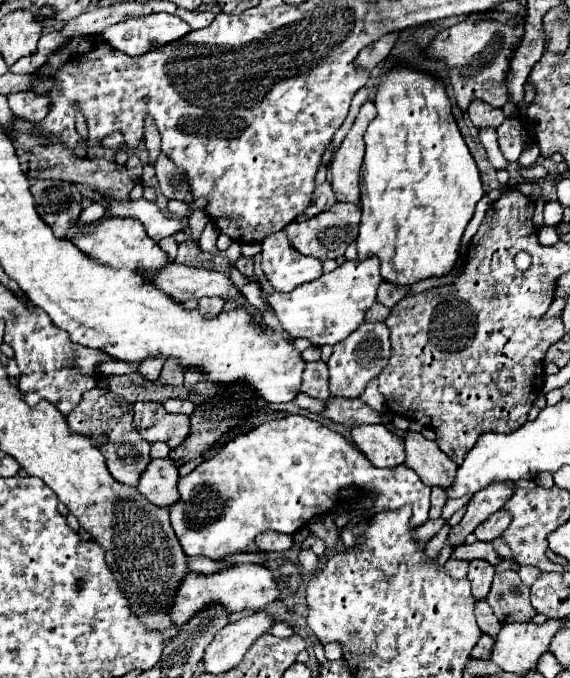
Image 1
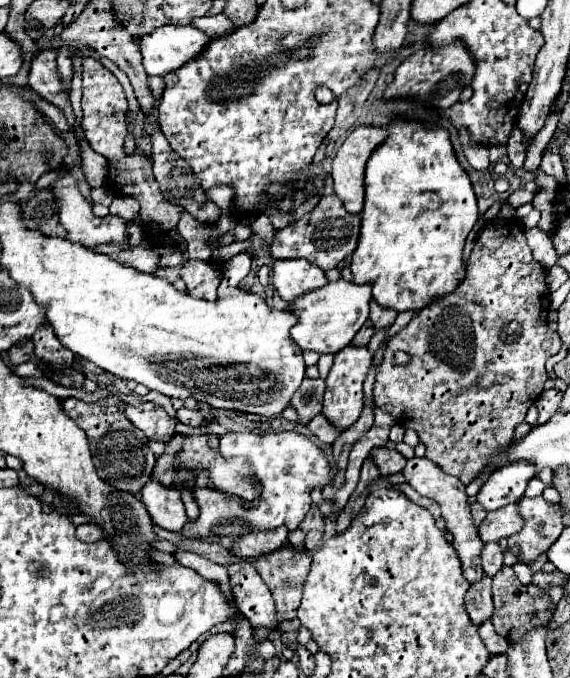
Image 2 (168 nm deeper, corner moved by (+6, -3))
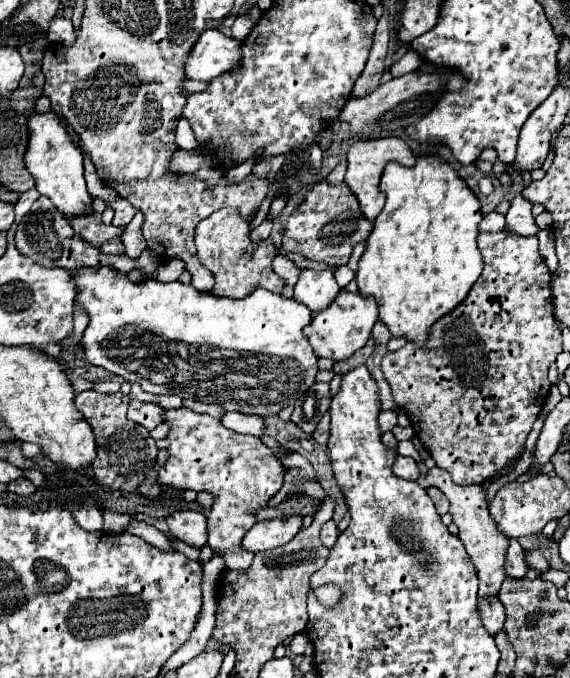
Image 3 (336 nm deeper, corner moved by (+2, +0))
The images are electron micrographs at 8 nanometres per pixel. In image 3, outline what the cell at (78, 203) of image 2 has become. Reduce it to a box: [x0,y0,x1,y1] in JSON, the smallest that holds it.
[24,113,92,217]

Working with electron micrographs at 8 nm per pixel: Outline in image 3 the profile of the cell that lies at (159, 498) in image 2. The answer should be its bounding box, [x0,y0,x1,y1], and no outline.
[166,509,208,547]

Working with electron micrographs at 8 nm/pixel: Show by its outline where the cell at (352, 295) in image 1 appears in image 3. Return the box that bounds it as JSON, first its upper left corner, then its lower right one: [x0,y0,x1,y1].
[304,289,378,361]

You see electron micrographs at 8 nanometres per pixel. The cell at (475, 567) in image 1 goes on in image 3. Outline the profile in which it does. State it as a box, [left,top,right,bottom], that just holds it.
[478,597,504,635]

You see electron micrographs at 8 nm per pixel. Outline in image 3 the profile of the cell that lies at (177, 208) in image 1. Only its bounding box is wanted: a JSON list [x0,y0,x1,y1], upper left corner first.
[196,209,284,299]

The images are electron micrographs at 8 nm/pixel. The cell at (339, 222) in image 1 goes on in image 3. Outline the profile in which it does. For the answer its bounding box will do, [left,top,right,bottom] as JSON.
[282,181,372,271]

